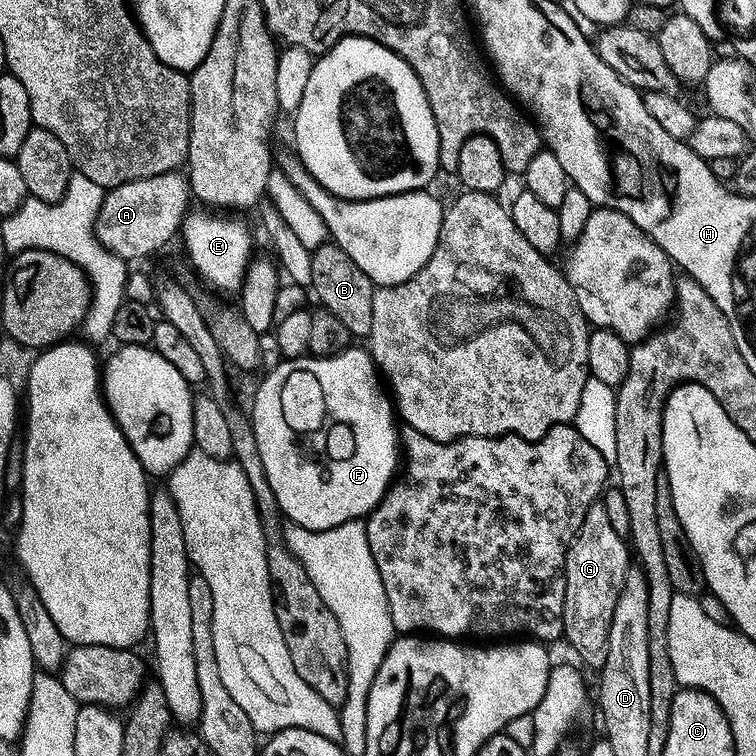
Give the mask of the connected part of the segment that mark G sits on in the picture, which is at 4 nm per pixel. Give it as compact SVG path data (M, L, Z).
M603 503L592 504L590 510L586 510L586 518L582 518L578 534L570 542L564 567L566 598L562 606L563 639L568 640L569 646L580 655L581 665L589 664L594 670L600 670L606 662L611 619L629 567L630 548L625 537L614 530Z

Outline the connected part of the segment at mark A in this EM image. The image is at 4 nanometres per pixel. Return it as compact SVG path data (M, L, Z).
M177 170L158 174L154 178L146 178L134 182L126 182L117 188L109 188L104 193L104 201L100 207L100 216L96 219L96 235L101 244L120 257L121 261L133 262L140 260L143 256L152 256L159 248L164 248L173 239L177 239L180 225L184 222L184 217L190 211L190 183L187 175L183 171Z

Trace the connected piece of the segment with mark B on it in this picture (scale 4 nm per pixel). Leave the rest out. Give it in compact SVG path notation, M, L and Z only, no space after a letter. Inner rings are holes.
M325 242L322 246L311 249L310 262L312 285L311 291L316 291L319 307L330 310L334 318L339 318L350 330L354 338L367 338L370 325L374 322L374 294L377 286L370 277L354 264L349 254L333 242Z

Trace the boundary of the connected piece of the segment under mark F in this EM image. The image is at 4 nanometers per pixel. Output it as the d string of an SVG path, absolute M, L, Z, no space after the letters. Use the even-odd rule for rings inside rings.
M349 346L333 356L305 354L282 359L257 386L252 400L250 419L270 490L274 490L283 519L306 530L330 530L348 520L367 517L398 472L402 452L398 447L398 416L393 401L382 387L371 351L356 347Z

